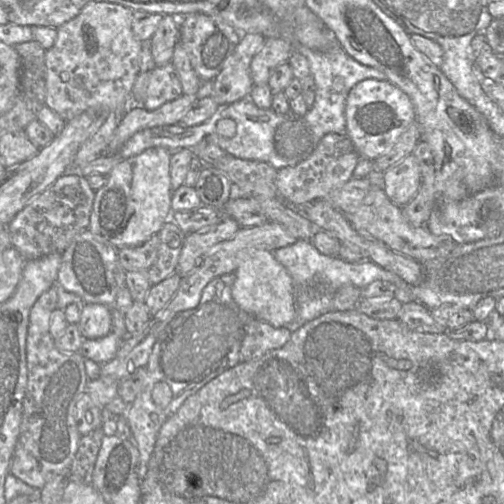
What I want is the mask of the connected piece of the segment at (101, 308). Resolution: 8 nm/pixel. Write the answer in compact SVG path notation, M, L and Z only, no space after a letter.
M83 304L77 326L85 339L105 337L112 331L110 307L103 304Z

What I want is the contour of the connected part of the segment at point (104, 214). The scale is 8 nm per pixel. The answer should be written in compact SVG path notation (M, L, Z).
M148 148L139 155L122 159L106 176L106 183L95 191L88 230L100 242L114 248L140 246L157 235L170 219L173 189L170 182L170 154L165 148Z

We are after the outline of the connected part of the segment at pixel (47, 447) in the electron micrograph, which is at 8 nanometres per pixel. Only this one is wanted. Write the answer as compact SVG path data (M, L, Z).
M52 286L40 295L30 311L26 339L27 389L23 400L20 432L9 469L9 474L37 489L42 488L56 477L70 476L70 467L82 437L76 426L75 403L77 397L85 392L88 382L84 356L78 352L59 351L51 337L50 317L57 307L57 300L58 295L55 286Z

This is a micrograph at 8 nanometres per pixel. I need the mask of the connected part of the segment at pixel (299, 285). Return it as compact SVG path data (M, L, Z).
M299 239L291 245L274 250L272 253L275 259L286 268L293 282L295 318L292 323L285 326L291 332L322 314L332 311L332 301L335 293L346 285L363 289L373 281L382 280L396 286L394 296L403 304L413 301L407 297L405 281L402 278L381 268L372 261L345 262L339 258L324 255L310 241Z

